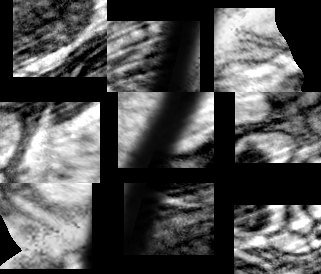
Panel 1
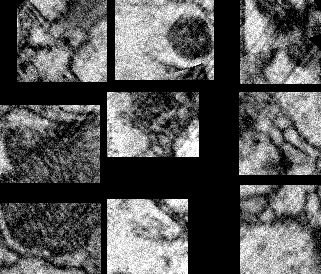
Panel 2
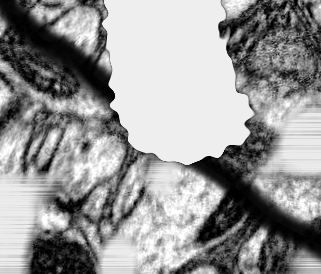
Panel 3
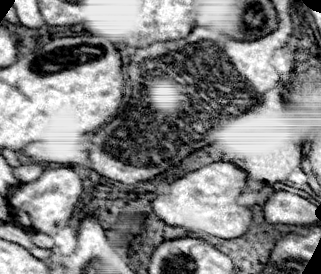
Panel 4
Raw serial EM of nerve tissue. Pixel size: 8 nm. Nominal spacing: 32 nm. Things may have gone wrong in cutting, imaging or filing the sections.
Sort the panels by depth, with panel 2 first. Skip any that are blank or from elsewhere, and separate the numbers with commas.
2, 4, 3, 1

